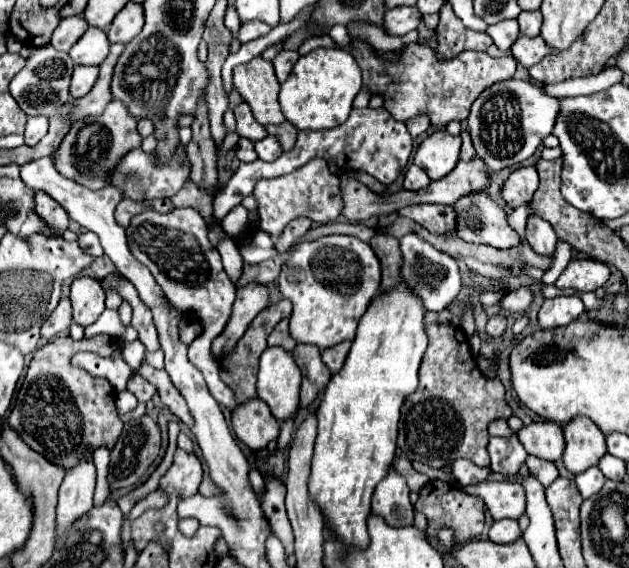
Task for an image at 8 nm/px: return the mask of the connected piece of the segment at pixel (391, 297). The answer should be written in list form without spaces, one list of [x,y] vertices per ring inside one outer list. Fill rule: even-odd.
[[[399,279],[395,287],[379,293],[361,317],[351,351],[341,371],[331,375],[323,401],[317,409],[319,433],[315,441],[309,489],[325,515],[325,523],[335,529],[337,537],[345,545],[367,547],[369,535],[365,521],[369,511],[385,517],[385,521],[393,527],[413,523],[413,505],[409,503],[407,481],[391,463],[397,449],[395,439],[399,409],[417,389],[417,369],[427,349],[425,313],[427,309],[423,307],[423,299],[413,293],[403,279]]]

